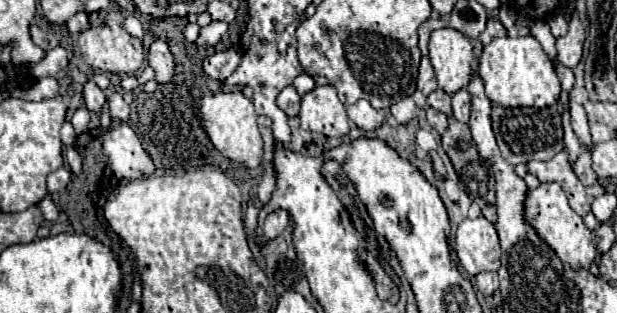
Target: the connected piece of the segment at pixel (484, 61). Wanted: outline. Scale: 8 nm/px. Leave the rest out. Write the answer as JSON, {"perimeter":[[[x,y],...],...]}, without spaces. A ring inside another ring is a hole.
{"perimeter":[[[534,36],[524,38],[494,38],[484,46],[484,52],[478,60],[478,76],[484,82],[486,96],[500,106],[516,108],[516,106],[554,106],[560,98],[560,80],[554,72],[552,60],[542,50],[540,42]]]}

